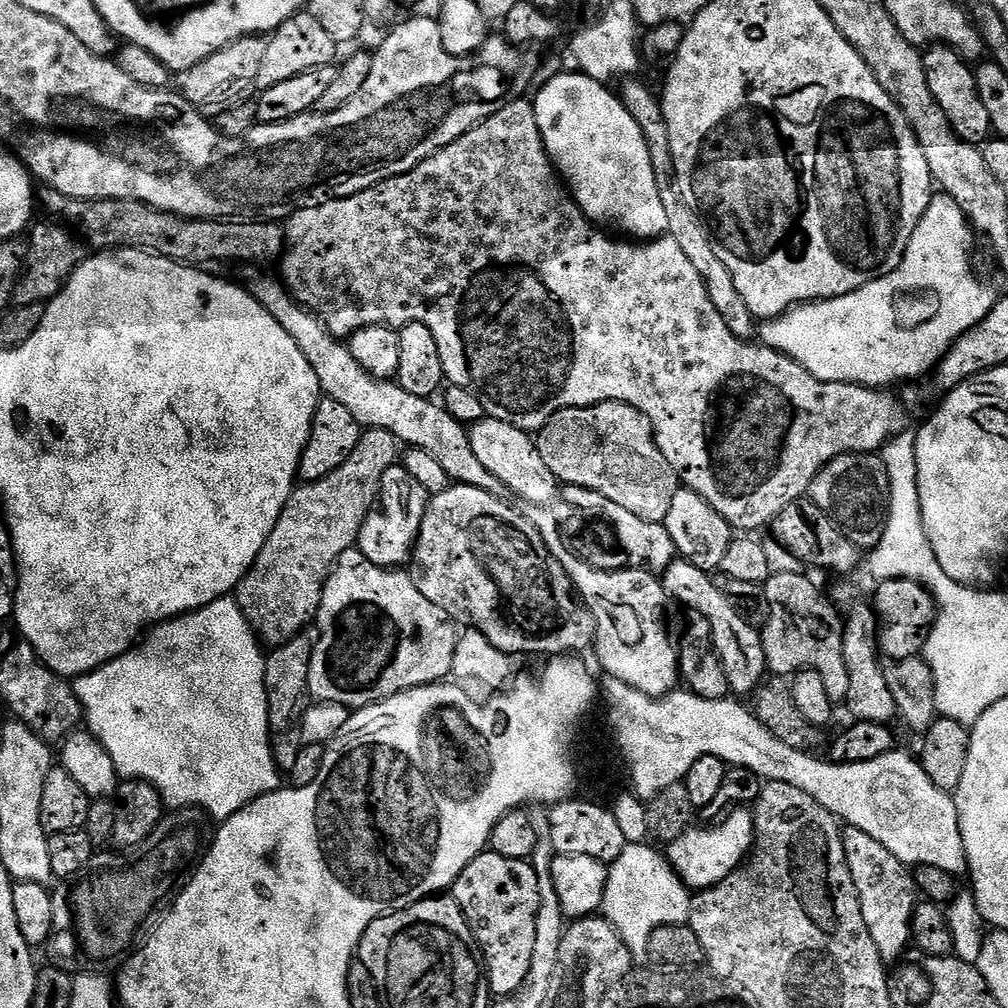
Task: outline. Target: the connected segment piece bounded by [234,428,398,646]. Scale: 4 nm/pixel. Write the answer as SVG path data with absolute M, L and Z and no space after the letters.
M368 428L361 431L358 446L354 446L354 454L350 454L350 458L342 462L338 470L334 470L326 478L309 480L292 489L276 528L234 593L234 599L240 603L245 618L251 622L253 632L258 634L265 645L284 644L301 635L307 629L304 627L307 624L309 627L315 621L328 576L336 567L340 555L359 541L368 513L377 507L382 478L388 467L397 463L397 460L398 441L395 434L381 428Z

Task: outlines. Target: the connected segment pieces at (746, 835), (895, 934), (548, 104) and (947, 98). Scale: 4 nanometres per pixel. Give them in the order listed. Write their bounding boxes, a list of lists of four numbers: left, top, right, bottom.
[[666,808,755,890],[843,826,918,962],[534,70,668,238],[923,42,992,145]]

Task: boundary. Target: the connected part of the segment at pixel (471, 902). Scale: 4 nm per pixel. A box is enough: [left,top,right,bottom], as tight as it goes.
[450,850,540,998]

